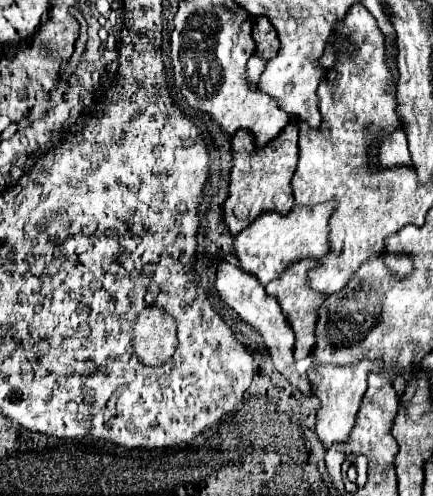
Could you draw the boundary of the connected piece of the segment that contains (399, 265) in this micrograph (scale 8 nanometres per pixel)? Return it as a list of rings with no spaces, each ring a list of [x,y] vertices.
[[[385,256],[385,264],[393,270],[397,276],[405,276],[411,272],[411,262],[407,256]]]

